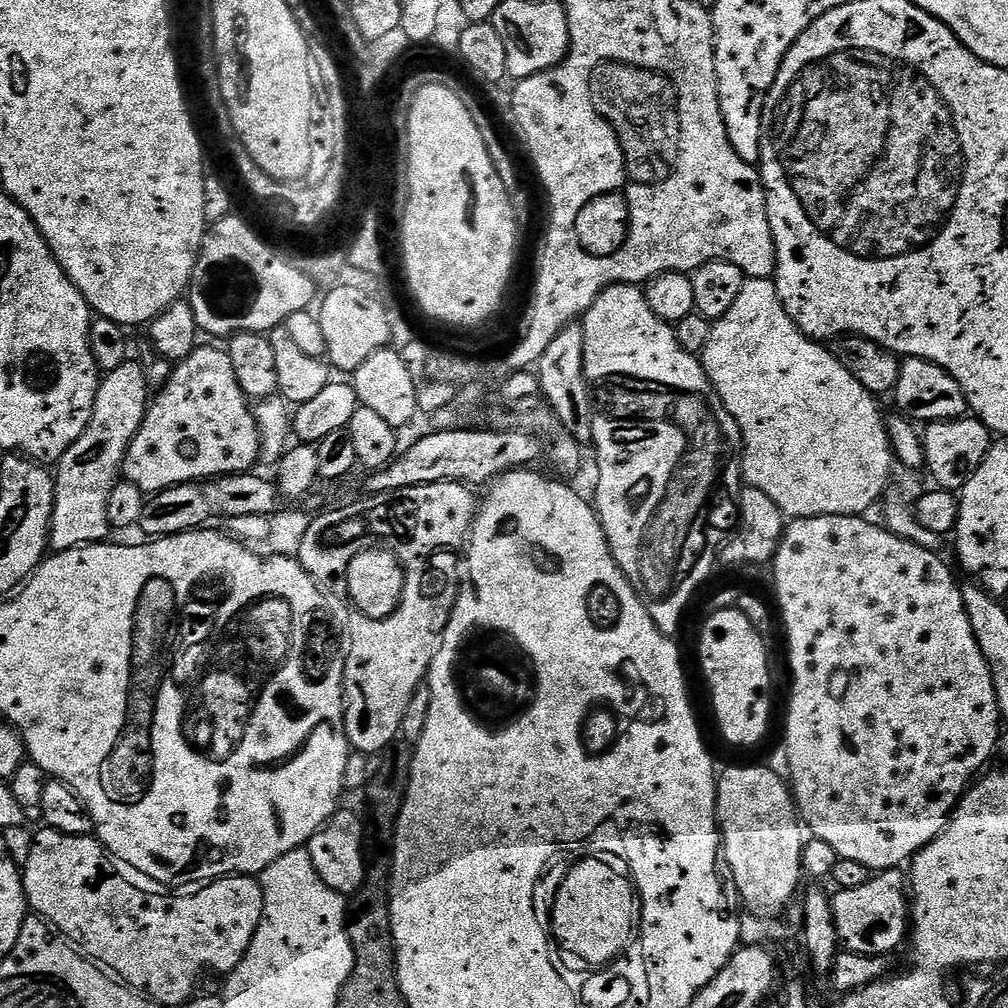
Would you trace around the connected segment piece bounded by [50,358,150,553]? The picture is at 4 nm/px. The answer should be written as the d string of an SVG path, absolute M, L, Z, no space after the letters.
M128 359L118 366L118 370L107 373L101 379L86 430L72 443L70 450L60 457L54 468L56 493L50 529L50 548L53 553L81 548L84 544L99 544L109 539L106 506L114 486L121 479L128 448L142 426L149 403L150 389L145 371L135 359Z

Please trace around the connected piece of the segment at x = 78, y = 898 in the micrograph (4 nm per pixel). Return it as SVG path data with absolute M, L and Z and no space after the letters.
M47 826L41 827L41 829L41 832L37 831L34 835L34 850L30 850L30 858L22 865L24 895L28 897L29 909L35 915L47 920L59 935L71 941L77 949L87 953L97 965L111 970L123 983L137 993L143 994L147 999L155 1000L160 1006L164 1006L164 1004L183 1005L184 1001L193 999L194 993L197 991L197 989L195 990L196 983L199 982L203 972L221 972L221 974L233 972L238 966L238 962L246 954L246 950L260 925L262 906L264 905L264 891L260 888L260 881L255 875L224 875L200 886L204 888L198 889L197 892L171 892L167 888L169 886L167 883L150 878L142 870L136 870L134 866L130 866L130 862L124 862L122 858L115 856L109 848L104 847L95 835L71 836L56 832Z

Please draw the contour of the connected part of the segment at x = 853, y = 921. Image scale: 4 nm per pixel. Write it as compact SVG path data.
M899 867L888 868L884 872L869 875L862 886L841 888L832 896L832 909L838 938L847 951L863 956L888 956L903 940L905 943L910 932L910 896L906 891L905 873Z

